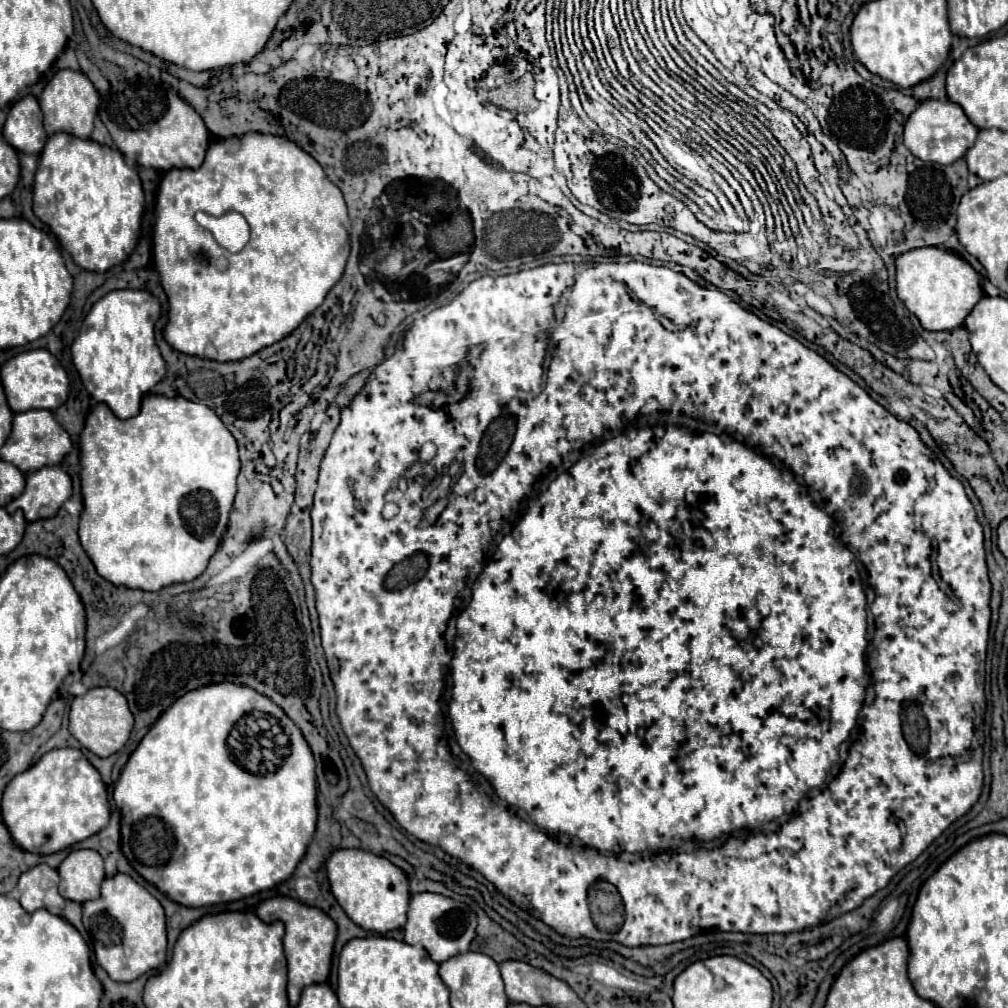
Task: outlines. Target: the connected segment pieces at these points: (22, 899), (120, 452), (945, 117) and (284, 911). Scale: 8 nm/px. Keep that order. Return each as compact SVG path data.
M37 865L19 877L17 893L19 903L27 913L37 909L47 909L53 915L61 915L65 909L65 899L57 891L59 873L49 865Z
M145 395L142 400L141 411L133 419L117 419L105 403L97 403L93 411L89 413L85 427L81 431L81 491L83 491L83 513L79 523L79 539L93 561L97 573L117 585L127 589L139 589L139 591L159 591L163 587L175 585L175 583L187 583L197 579L209 565L209 559L215 555L217 547L221 545L223 533L229 523L229 511L233 507L233 499L237 493L237 475L241 469L237 441L229 433L229 429L221 423L221 419L215 415L213 409L209 409L203 403L189 401L185 397L165 397L163 395Z
M927 99L913 111L905 125L905 147L921 161L951 165L961 159L969 147L973 147L977 137L977 127L965 117L963 109L951 101Z
M273 897L263 901L257 907L257 917L263 923L275 923L283 921L285 925L285 939L283 939L283 951L287 959L287 993L289 993L289 1005L295 1007L299 1003L299 995L307 985L313 983L325 983L331 969L331 955L333 955L333 943L337 927L333 919L329 919L321 909L303 905L299 901L293 901L289 897Z

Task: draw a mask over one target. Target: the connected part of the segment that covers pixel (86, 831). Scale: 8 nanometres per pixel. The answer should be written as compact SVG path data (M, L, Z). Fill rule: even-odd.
M53 749L45 753L33 767L11 779L9 787L3 793L1 813L5 827L9 829L11 839L19 849L39 855L51 855L99 833L109 823L109 801L99 771L83 757L79 749Z

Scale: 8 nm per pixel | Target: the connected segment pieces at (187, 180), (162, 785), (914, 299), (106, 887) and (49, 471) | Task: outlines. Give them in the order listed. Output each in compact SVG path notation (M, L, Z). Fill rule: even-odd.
M247 133L243 137L231 137L225 140L216 140L210 143L205 161L197 171L191 169L171 169L169 173L163 175L161 179L161 187L159 187L159 195L156 195L155 203L155 226L153 232L153 261L155 261L155 269L161 277L161 285L167 293L169 299L169 317L167 317L167 325L163 329L163 339L179 353L185 355L197 355L201 359L213 359L213 361L239 361L245 357L251 357L253 353L281 341L283 337L291 335L299 323L313 313L325 299L325 295L329 293L329 289L341 279L347 257L349 257L349 215L347 215L347 207L343 201L343 195L339 191L339 187L335 187L333 183L329 183L325 171L321 169L321 165L305 151L301 151L295 143L289 143L289 139L279 137L279 135L261 135L261 133ZM203 211L207 215L223 215L227 211L237 211L241 213L251 229L251 239L247 243L247 247L243 247L243 251L239 253L229 253L227 249L219 247L217 241L213 239L213 235L209 231L203 231L197 221L195 221L195 213Z
M217 683L183 695L161 715L121 771L113 799L121 809L121 847L131 867L171 901L185 907L207 907L273 889L293 875L315 833L315 795L313 753L297 725L281 707L251 687ZM251 711L279 719L289 737L287 745L273 749L273 773L261 765L259 749L245 747L231 735L235 723ZM241 765L253 765L253 769L247 771Z
M921 247L897 257L897 297L927 331L947 331L963 325L983 289L979 273L965 259L941 247Z
M115 875L101 885L101 897L83 903L83 925L91 935L97 963L113 981L129 983L159 969L167 959L165 913L159 901L129 875Z
M59 465L43 467L41 471L27 475L25 491L17 499L13 499L5 507L5 511L13 515L15 509L19 509L31 523L37 519L53 517L69 497L71 497L69 475Z

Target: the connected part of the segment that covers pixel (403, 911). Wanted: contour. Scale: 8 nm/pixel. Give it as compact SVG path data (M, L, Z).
M339 849L327 861L327 877L331 893L349 915L349 919L365 931L387 933L401 929L407 921L409 883L405 873L391 861L361 849Z

